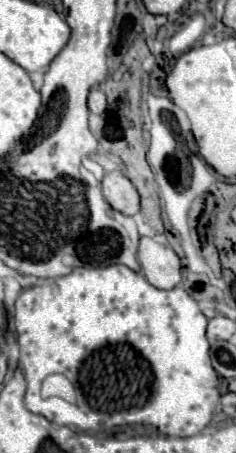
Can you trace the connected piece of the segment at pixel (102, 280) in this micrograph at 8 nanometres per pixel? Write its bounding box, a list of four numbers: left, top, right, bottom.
[16,263,220,437]

